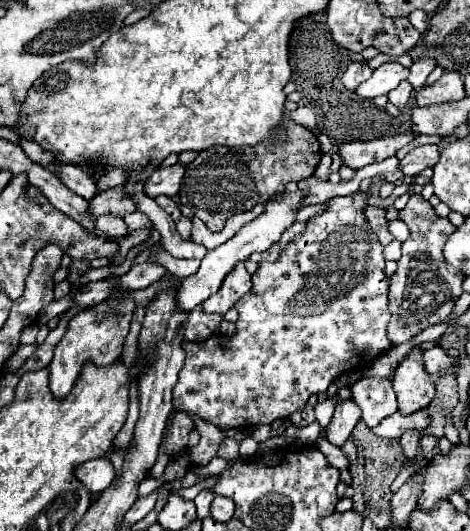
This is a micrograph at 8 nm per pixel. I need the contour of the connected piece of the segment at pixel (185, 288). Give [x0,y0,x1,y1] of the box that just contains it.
[176,189,308,311]

